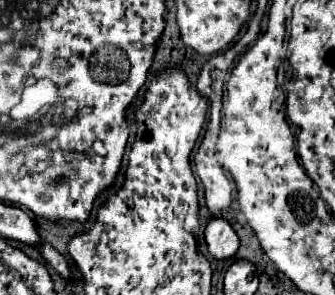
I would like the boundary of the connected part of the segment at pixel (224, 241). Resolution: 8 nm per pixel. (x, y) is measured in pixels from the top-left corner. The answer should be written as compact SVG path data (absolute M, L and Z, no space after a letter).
M221 217L213 219L205 229L205 241L209 247L209 253L215 259L229 259L239 249L239 237L235 229Z

